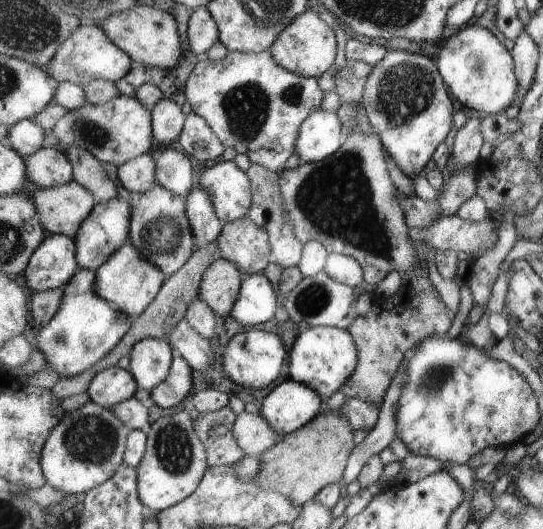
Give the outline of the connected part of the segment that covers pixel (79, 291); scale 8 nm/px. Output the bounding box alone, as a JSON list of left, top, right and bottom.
[36,267,135,378]

